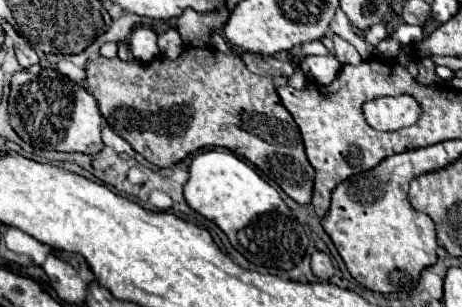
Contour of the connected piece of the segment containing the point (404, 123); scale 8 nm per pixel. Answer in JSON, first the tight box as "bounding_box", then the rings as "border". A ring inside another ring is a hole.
{"bounding_box":[364,97,418,131],"border":[[[382,97],[378,101],[368,101],[364,107],[366,121],[378,131],[396,131],[402,127],[410,127],[418,121],[418,101],[414,97]]]}

